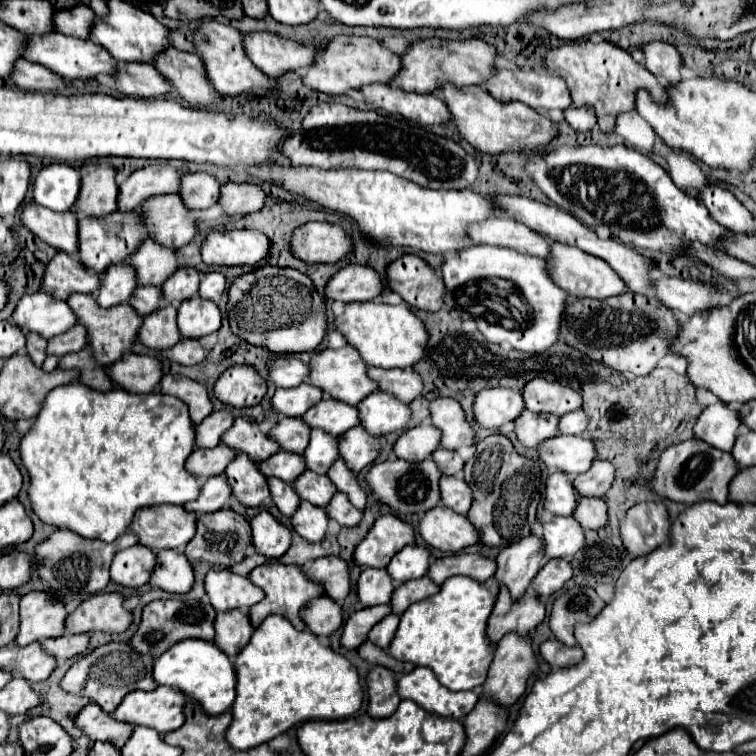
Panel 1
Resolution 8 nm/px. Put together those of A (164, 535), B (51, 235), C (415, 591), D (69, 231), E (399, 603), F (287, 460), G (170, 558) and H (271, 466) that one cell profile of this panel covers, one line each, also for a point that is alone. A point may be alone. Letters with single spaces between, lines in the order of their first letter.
A
B D
C E
F H
G

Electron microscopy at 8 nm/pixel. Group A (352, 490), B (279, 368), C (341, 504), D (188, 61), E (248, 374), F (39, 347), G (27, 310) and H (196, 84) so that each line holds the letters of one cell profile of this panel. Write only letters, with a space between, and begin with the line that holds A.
A
B
C
D H
E
F
G

